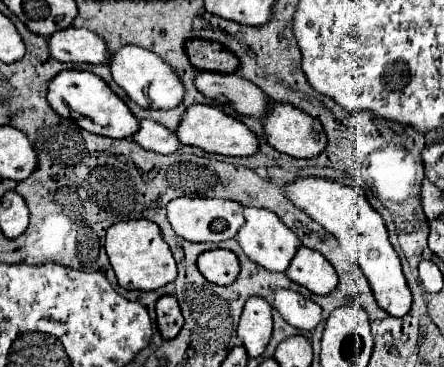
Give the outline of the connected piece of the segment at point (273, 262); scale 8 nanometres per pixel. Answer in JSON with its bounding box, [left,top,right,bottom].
[238,207,300,271]

